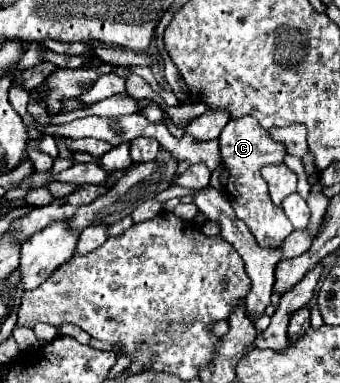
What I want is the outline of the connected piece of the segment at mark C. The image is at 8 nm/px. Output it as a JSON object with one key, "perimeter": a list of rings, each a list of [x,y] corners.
{"perimeter":[[[241,117],[225,125],[225,129],[219,135],[219,149],[221,163],[229,171],[229,179],[223,191],[227,193],[235,215],[249,227],[249,231],[253,231],[261,247],[279,247],[281,241],[293,231],[293,225],[289,223],[281,207],[275,207],[271,203],[267,183],[261,177],[261,169],[265,165],[281,165],[287,157],[285,145],[273,141],[265,129],[257,127],[257,121],[253,117]]]}

